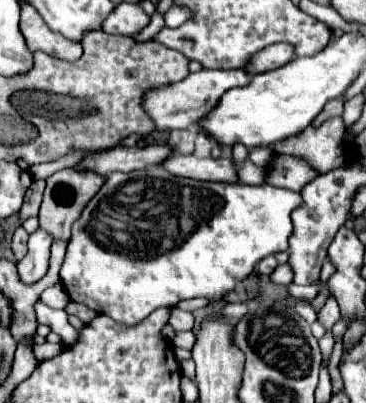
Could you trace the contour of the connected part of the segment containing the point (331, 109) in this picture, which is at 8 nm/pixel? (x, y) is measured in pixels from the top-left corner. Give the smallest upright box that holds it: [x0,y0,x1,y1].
[315,98,343,124]

